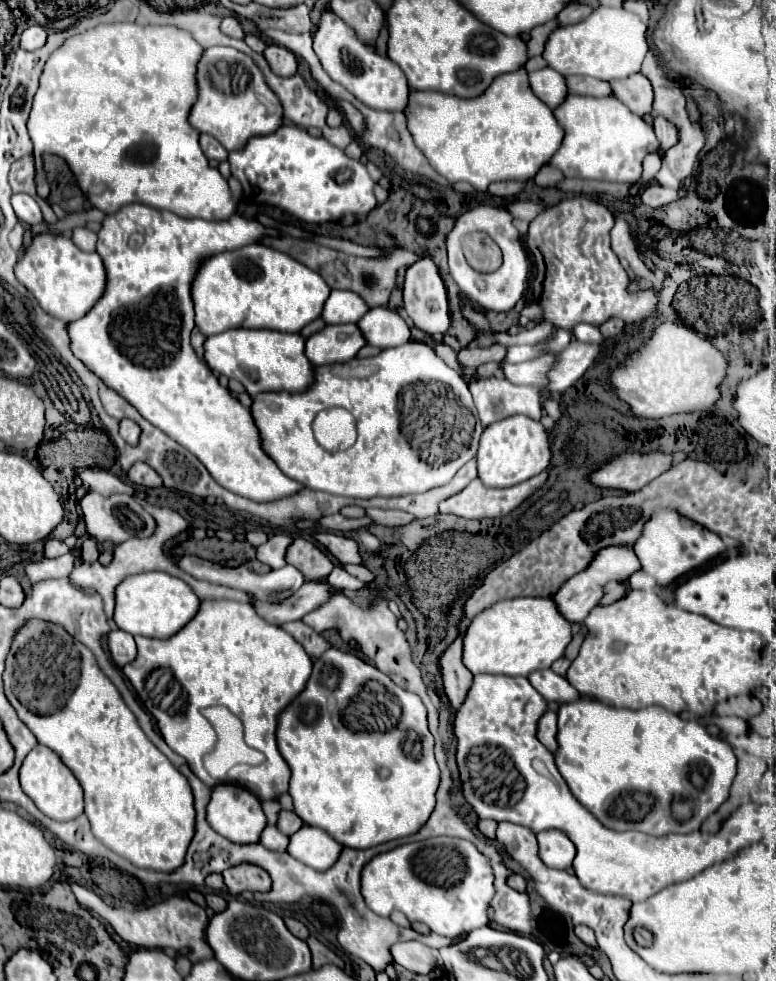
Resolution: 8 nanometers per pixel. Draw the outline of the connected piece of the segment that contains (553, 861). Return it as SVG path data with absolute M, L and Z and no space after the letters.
M542 831L536 835L538 839L538 853L546 867L554 869L568 869L574 861L576 847L574 843L560 831Z

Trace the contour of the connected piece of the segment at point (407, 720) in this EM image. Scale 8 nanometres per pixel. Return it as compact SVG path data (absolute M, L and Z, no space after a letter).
M330 647L328 653L324 653L322 657L318 657L314 661L314 671L312 671L312 675L310 675L310 679L306 683L306 689L300 695L296 695L292 699L292 703L278 715L276 741L278 741L278 749L280 749L282 757L286 759L288 767L292 771L288 793L290 793L290 797L294 801L294 811L300 815L300 819L304 823L324 829L340 845L346 845L346 847L352 847L352 849L368 849L368 847L380 845L384 841L414 835L428 821L430 813L434 811L436 789L438 789L438 783L440 783L440 771L438 771L438 765L436 765L436 759L434 759L434 737L428 731L424 703L420 701L418 695L398 687L396 683L392 683L392 679L388 675L384 675L374 665L362 661L360 657L356 657L352 653L344 653L340 649Z

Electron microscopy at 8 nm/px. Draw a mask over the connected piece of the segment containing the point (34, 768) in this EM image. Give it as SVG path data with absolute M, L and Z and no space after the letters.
M36 745L24 759L20 767L20 787L36 803L36 807L56 821L70 821L84 813L84 793L72 771L60 761L60 757L44 747Z

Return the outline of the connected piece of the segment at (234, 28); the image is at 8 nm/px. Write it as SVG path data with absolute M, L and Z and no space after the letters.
M224 17L222 23L220 23L220 31L228 37L236 37L236 39L242 39L244 37L244 31L240 27L240 23L234 19L234 17Z

